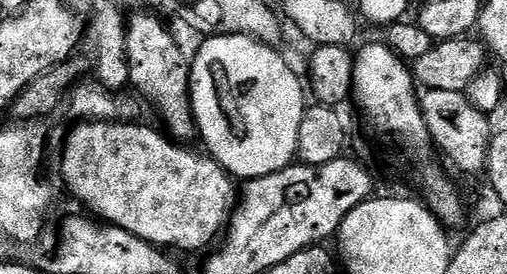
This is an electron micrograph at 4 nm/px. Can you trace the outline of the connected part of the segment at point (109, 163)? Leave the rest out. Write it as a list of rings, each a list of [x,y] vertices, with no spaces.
[[[86,119],[71,131],[66,137],[66,142],[62,145],[62,162],[58,165],[58,173],[62,176],[62,181],[66,184],[66,189],[78,201],[83,201],[87,205],[89,212],[95,218],[103,222],[120,227],[140,239],[159,247],[171,247],[175,245],[178,249],[206,249],[209,250],[214,240],[217,242],[223,236],[224,230],[229,222],[231,213],[234,212],[236,204],[236,181],[231,177],[213,157],[205,152],[193,153],[190,147],[177,141],[171,141],[165,132],[157,128],[149,129],[146,125],[139,123],[127,123],[124,121],[108,121],[105,119]]]

